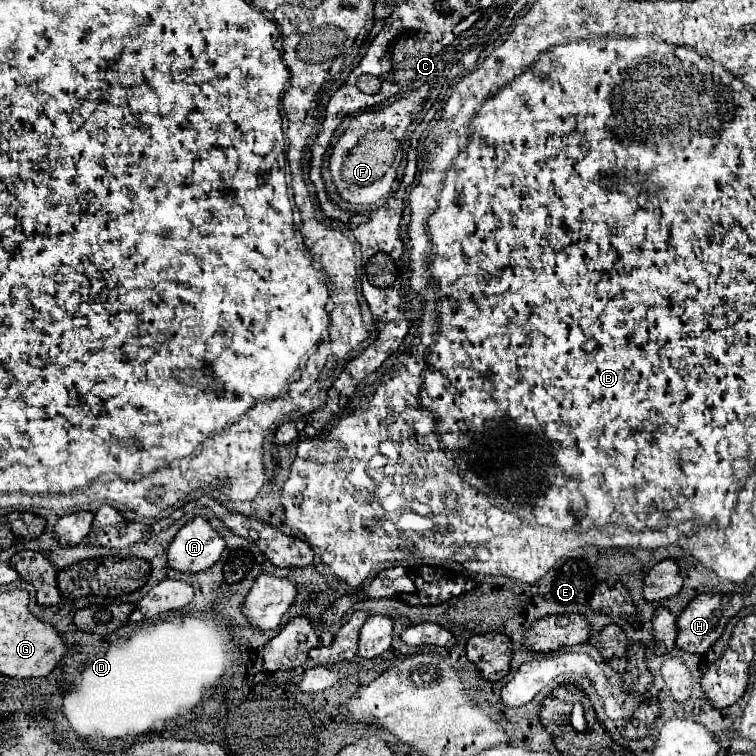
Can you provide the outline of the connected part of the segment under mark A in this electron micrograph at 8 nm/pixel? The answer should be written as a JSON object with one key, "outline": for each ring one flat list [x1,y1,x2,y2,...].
{"outline":[[194,518,170,542,166,566,178,572,202,572,220,558,222,550,224,540,212,530,206,518]]}

